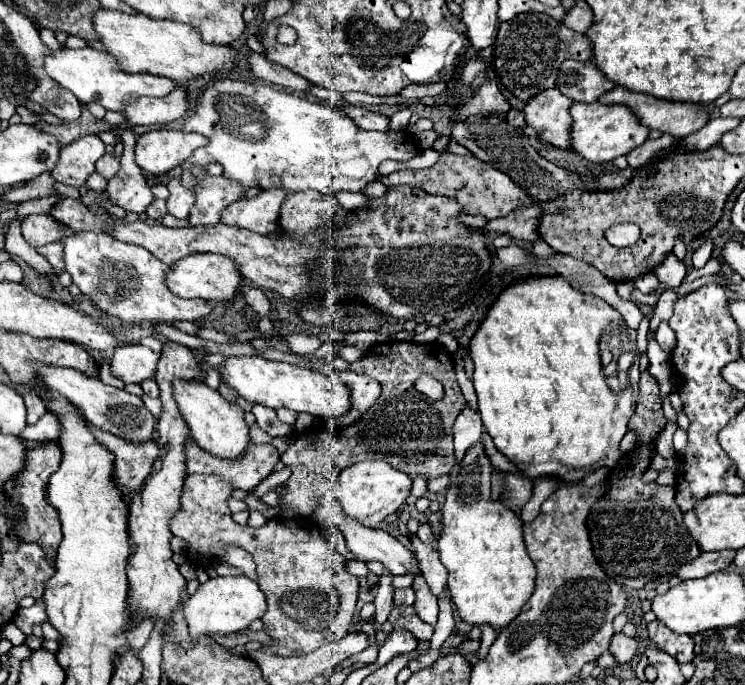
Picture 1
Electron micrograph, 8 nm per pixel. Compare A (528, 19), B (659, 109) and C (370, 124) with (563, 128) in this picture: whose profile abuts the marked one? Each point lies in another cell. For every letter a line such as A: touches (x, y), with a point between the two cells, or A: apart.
A: touches (539, 93)
B: apart
C: apart

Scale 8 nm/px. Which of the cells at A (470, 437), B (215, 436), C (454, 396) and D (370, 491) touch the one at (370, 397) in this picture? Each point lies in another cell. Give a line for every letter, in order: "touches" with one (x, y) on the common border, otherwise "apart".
A: apart
B: apart
C: touches (376, 400)
D: apart

